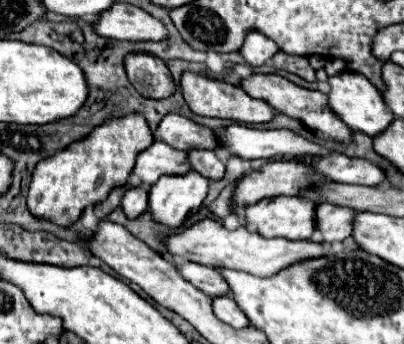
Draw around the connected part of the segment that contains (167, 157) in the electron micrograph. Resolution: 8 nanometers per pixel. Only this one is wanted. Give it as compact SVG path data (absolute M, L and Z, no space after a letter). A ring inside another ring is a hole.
M154 142L138 156L134 166L134 174L148 184L156 184L160 176L182 176L188 170L192 170L192 166L188 164L186 152L180 152L164 142Z

